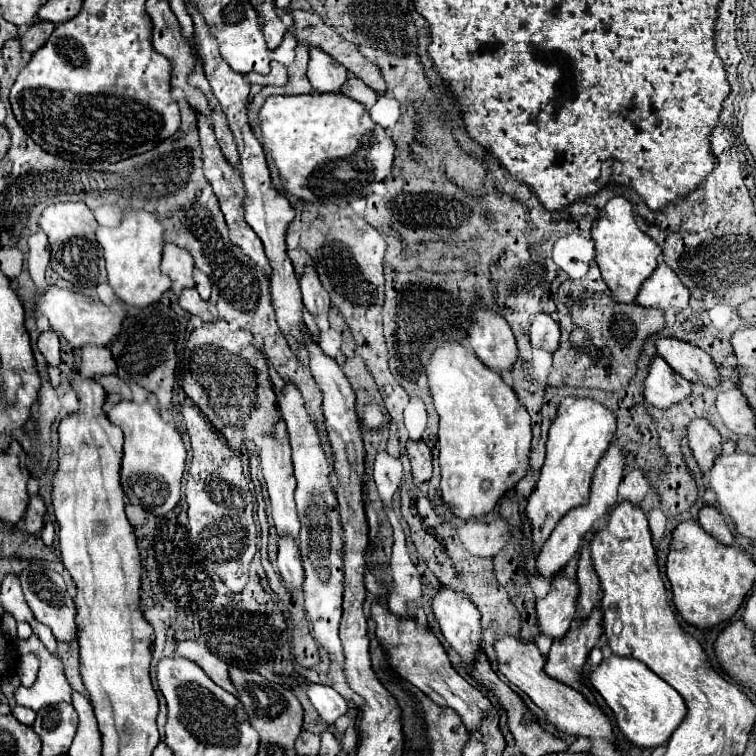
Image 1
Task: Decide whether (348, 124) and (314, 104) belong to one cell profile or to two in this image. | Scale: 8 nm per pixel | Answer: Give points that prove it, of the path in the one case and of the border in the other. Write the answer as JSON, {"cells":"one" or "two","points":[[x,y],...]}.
{"cells":"one","points":[[333,112]]}

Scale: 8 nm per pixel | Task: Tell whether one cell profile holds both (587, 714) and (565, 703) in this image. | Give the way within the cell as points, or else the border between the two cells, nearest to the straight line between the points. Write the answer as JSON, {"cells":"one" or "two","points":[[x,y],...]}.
{"cells":"one","points":[[569,708]]}

